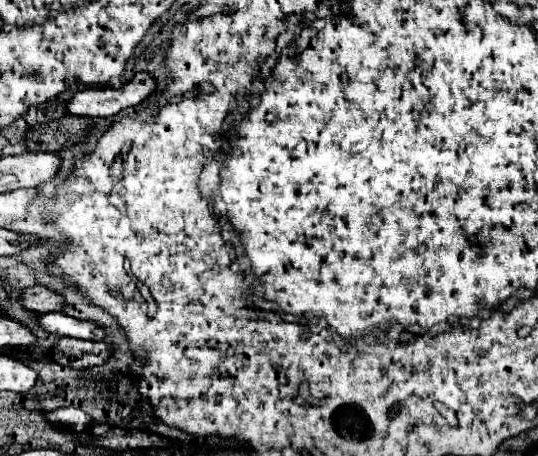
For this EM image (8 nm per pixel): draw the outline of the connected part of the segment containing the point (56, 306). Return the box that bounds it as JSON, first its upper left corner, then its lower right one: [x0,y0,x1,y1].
[18,284,64,312]

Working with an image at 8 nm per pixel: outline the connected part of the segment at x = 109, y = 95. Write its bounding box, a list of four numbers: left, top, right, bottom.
[66,72,154,116]

